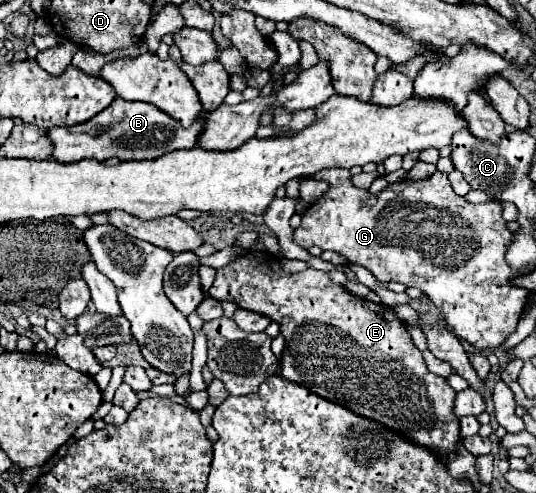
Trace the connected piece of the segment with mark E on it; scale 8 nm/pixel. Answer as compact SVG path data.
M248 251L240 259L216 269L214 283L208 291L218 301L232 301L246 311L254 311L270 317L280 325L280 333L286 341L280 375L296 385L302 385L322 399L338 403L352 413L372 419L382 427L400 433L414 445L426 447L440 459L448 459L460 447L460 423L452 413L456 391L444 377L432 375L424 365L422 353L414 347L404 323L386 305L374 305L348 293L336 285L326 273L316 269L304 269L300 273L286 273L276 255L268 251Z

